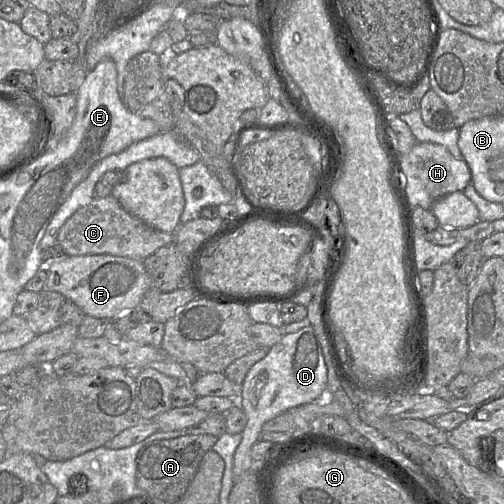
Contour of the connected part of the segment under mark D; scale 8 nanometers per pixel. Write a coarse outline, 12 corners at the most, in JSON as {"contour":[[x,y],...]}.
{"contour":[[311,325],[283,335],[249,369],[234,482],[252,467],[263,424],[325,396]]}

